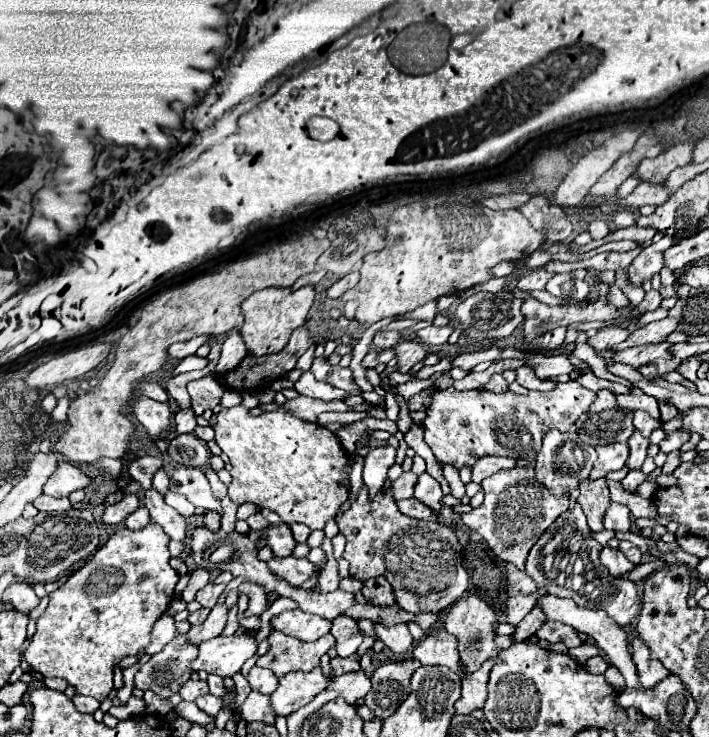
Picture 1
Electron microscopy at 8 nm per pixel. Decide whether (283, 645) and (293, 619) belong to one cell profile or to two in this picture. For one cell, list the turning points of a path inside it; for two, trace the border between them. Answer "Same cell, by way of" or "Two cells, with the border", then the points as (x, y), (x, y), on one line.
Two cells, with the border (272, 629), (281, 631), (283, 634), (303, 642), (315, 642), (321, 636), (330, 633)

